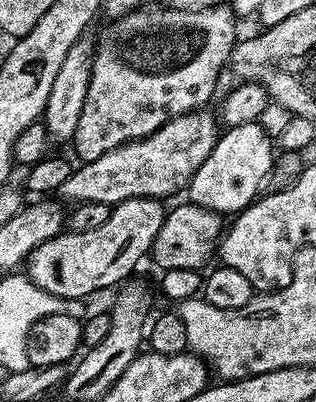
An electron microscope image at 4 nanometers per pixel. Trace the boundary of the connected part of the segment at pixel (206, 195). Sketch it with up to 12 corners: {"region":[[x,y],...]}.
{"region":[[226,127],[190,179],[189,202],[243,211],[269,180],[275,140]]}

